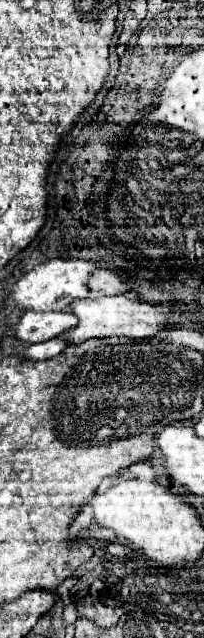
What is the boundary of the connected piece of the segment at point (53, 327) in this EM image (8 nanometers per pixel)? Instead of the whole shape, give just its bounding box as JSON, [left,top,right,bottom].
[17,312,77,342]

